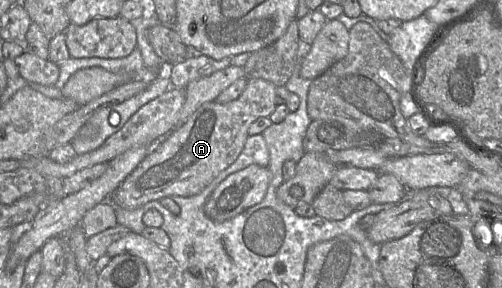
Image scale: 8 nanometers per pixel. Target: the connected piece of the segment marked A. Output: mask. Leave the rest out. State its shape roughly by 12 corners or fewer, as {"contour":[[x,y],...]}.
{"contour":[[276,85],[202,104],[112,193],[136,209],[200,193],[237,159]]}

